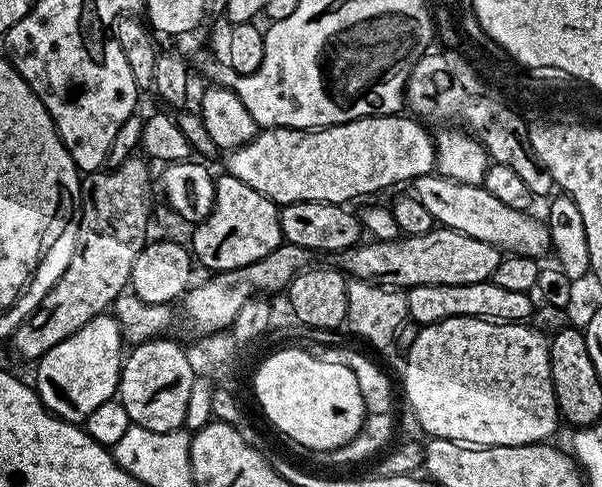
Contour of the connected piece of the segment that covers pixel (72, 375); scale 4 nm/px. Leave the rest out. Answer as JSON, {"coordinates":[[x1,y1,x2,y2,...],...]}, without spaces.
{"coordinates":[[103,314,92,318,82,329,76,330,70,337,57,342,56,346,39,357,36,361,38,369,34,372,32,387,37,392,40,402,54,416,67,420,69,424,81,425,96,410,96,406,104,406,104,402,115,399,118,395,118,380,122,377,124,359,124,341,120,326,113,315]]}

